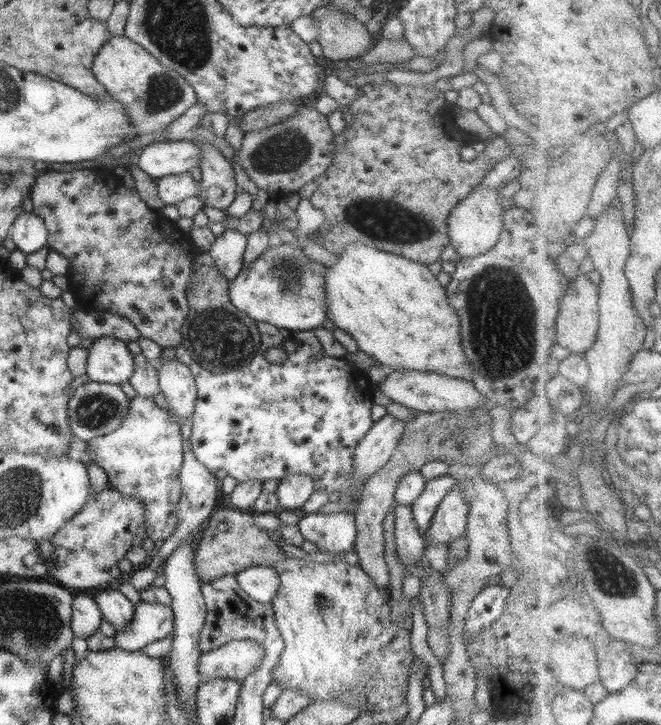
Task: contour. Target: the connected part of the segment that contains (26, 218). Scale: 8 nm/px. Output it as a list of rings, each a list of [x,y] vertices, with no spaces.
[[[24,211],[14,220],[10,236],[15,248],[27,255],[46,247],[48,231],[43,217]]]

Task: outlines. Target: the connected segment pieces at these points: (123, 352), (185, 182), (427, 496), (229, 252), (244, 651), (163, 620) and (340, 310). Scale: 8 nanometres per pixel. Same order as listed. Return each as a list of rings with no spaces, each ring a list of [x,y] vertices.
[[[104,336],[94,340],[87,350],[89,381],[120,385],[134,375],[135,357],[127,342]]]
[[[188,172],[159,178],[156,190],[164,206],[177,205],[182,199],[199,194],[199,186]]]
[[[446,474],[441,478],[436,478],[426,482],[424,492],[411,504],[412,516],[418,524],[420,534],[426,539],[426,532],[432,524],[432,516],[436,514],[436,508],[450,492],[454,483],[458,483],[452,476]]]
[[[224,229],[223,233],[215,238],[208,253],[214,259],[221,275],[231,281],[243,268],[246,246],[247,235],[234,229]]]
[[[252,640],[226,642],[210,652],[200,654],[200,660],[198,660],[200,684],[214,678],[244,680],[252,670],[256,670],[260,666],[262,660],[264,660],[264,647],[260,643]]]
[[[140,602],[135,606],[130,629],[117,631],[114,640],[122,650],[142,651],[148,644],[170,636],[173,628],[170,606]]]
[[[352,243],[337,254],[336,261],[331,266],[325,265],[325,268],[327,318],[348,333],[358,343],[360,351],[376,359],[388,371],[418,370],[472,380],[473,369],[460,342],[458,314],[450,306],[446,287],[436,279],[428,265],[374,247]]]

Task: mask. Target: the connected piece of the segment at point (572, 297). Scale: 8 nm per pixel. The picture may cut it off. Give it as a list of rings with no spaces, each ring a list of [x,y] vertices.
[[[581,274],[570,285],[570,292],[562,301],[559,318],[558,351],[586,354],[594,347],[601,332],[601,285],[594,284],[590,276]]]

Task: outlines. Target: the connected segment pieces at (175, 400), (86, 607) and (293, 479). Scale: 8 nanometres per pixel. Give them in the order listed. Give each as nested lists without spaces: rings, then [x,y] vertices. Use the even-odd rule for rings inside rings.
[[[176,358],[172,361],[163,361],[161,370],[158,371],[159,388],[168,405],[168,413],[173,418],[186,418],[192,421],[195,403],[198,399],[194,374]]]
[[[75,592],[72,602],[71,629],[78,638],[88,638],[100,630],[103,616],[98,604],[85,592]]]
[[[292,474],[280,480],[275,491],[280,509],[300,511],[310,495],[314,494],[314,482],[310,474]]]

